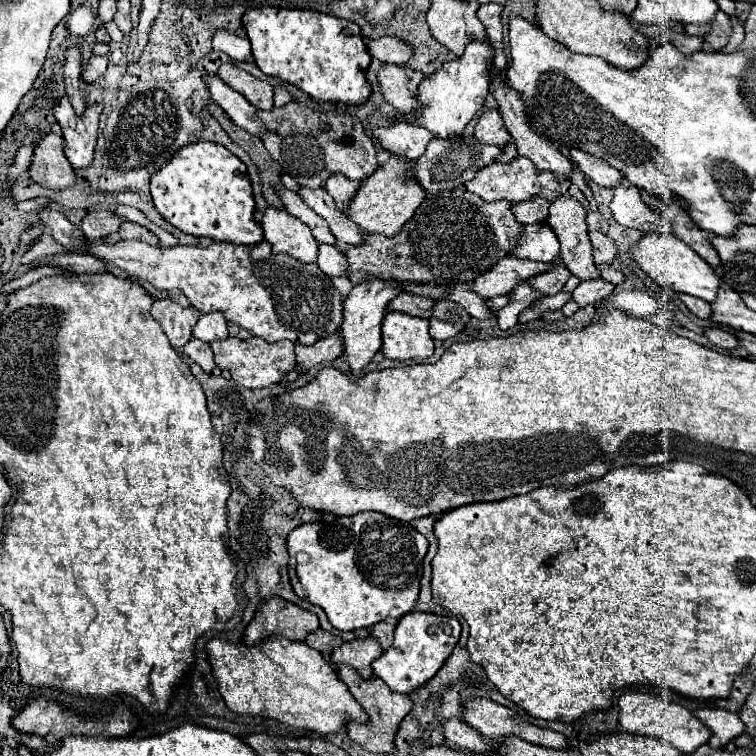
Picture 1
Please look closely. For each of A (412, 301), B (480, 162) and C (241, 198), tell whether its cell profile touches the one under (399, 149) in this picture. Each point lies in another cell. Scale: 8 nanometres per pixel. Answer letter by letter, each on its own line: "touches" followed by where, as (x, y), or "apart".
A: apart
B: touches (425, 149)
C: apart

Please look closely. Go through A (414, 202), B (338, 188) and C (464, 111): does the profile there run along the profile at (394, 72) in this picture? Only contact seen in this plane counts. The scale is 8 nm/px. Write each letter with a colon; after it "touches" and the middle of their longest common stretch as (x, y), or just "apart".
A: apart
B: apart
C: touches (418, 99)

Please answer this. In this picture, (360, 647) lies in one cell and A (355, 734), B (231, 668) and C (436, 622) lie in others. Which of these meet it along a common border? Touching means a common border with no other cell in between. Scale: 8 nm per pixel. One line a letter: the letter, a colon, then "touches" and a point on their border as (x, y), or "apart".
A: touches (355, 670)
B: touches (331, 662)
C: touches (373, 661)

